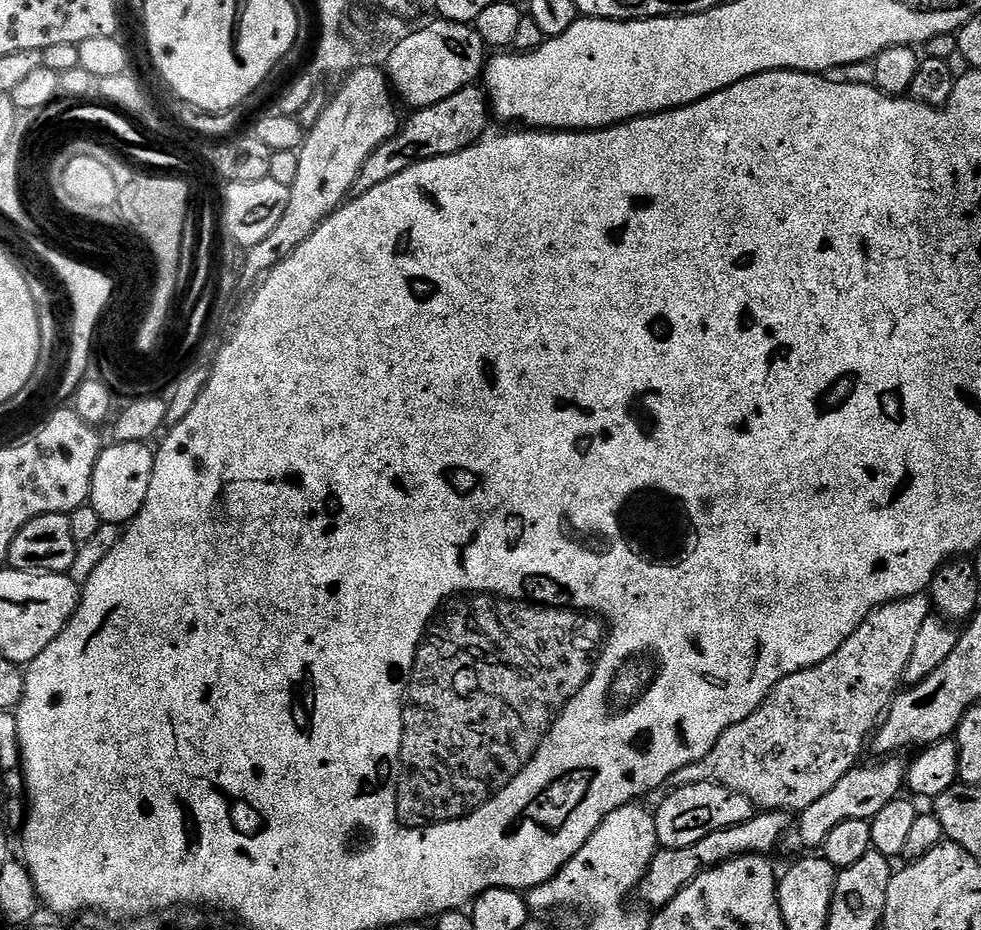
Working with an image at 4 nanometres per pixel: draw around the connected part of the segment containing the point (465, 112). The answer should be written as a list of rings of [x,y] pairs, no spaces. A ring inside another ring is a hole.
[[[473,86],[458,90],[458,94],[450,94],[450,98],[434,106],[417,108],[411,115],[409,120],[407,117],[401,123],[400,131],[385,144],[378,146],[378,150],[374,150],[374,154],[366,160],[366,166],[362,166],[356,179],[357,193],[374,190],[374,186],[402,174],[402,170],[406,170],[411,164],[418,163],[419,160],[433,160],[458,154],[470,145],[477,144],[489,131],[490,101],[483,87]]]

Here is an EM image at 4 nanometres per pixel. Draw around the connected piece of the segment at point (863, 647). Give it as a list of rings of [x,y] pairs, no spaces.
[[[924,594],[895,600],[892,604],[883,604],[874,609],[862,626],[858,626],[858,630],[846,638],[841,648],[826,658],[826,662],[782,678],[782,682],[774,686],[757,712],[738,722],[738,726],[730,726],[724,731],[706,758],[672,775],[671,787],[721,784],[723,788],[734,790],[754,802],[760,802],[764,796],[763,807],[768,810],[799,809],[807,796],[815,798],[829,792],[849,770],[857,767],[859,760],[856,759],[863,754],[864,748],[866,752],[870,737],[892,705],[896,693],[901,691],[906,662],[910,662],[914,641],[918,639],[918,629],[922,627],[922,622],[926,622],[928,615],[930,600]]]

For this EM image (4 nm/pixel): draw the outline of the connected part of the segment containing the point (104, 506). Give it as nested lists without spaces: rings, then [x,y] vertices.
[[[112,442],[101,447],[100,457],[94,466],[90,503],[98,510],[98,518],[104,526],[127,526],[142,510],[146,494],[150,491],[150,478],[154,478],[156,454],[151,443]]]

